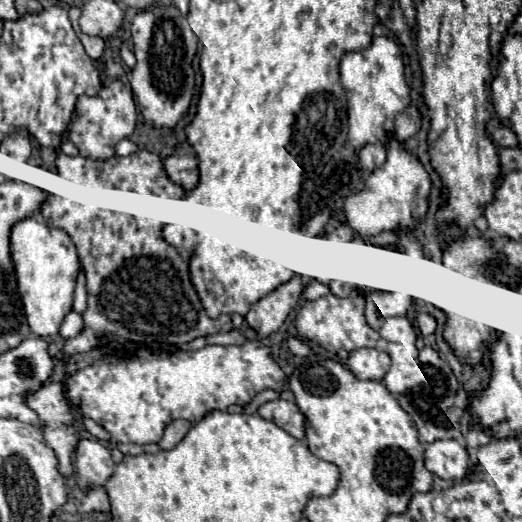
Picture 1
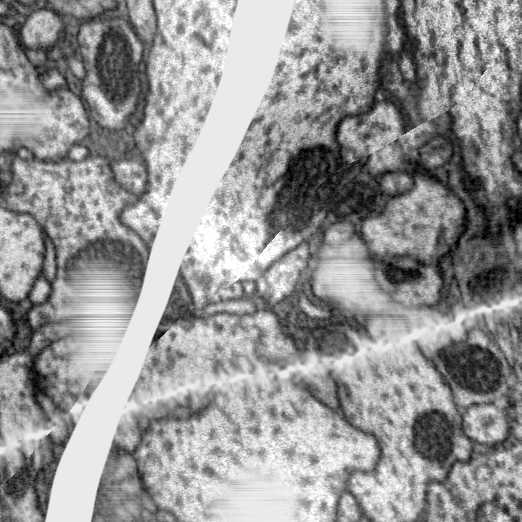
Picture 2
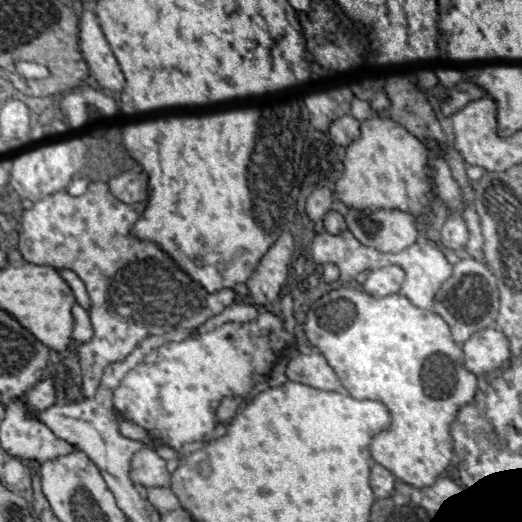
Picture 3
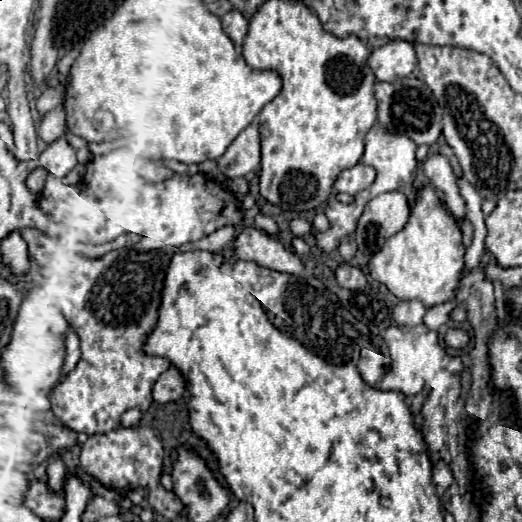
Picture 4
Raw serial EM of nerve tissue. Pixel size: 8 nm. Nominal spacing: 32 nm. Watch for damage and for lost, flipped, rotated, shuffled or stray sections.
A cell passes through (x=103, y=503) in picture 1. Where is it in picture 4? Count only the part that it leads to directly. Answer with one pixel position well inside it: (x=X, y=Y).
(x=54, y=124)

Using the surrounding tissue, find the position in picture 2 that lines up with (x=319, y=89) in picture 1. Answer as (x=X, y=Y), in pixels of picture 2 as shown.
(x=315, y=144)

